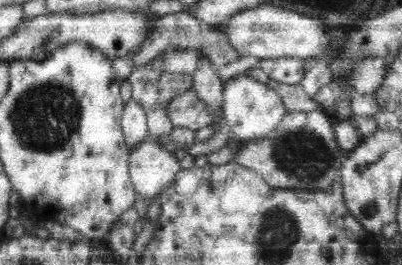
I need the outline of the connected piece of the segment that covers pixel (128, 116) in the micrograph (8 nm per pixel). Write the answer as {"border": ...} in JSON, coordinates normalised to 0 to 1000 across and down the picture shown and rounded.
{"border":[[[328,370],[311,392],[301,449],[308,528],[323,566],[373,521],[361,411]]]}

